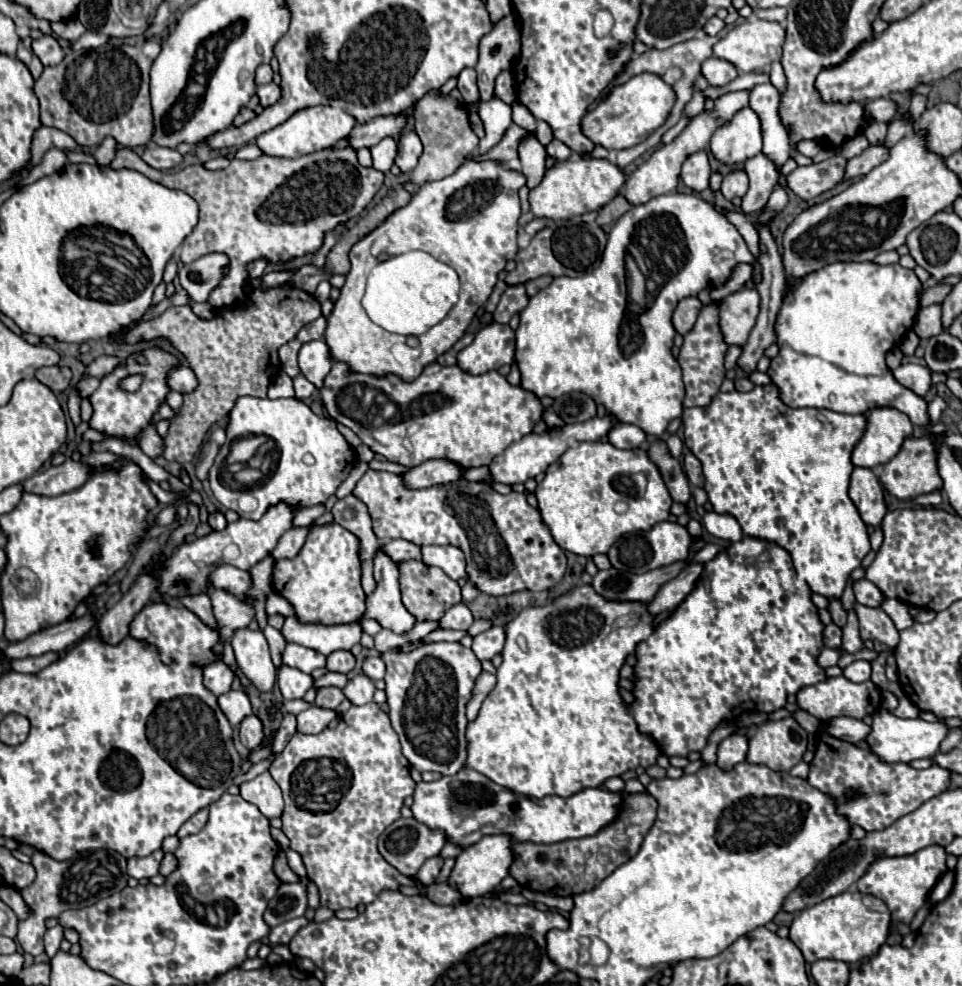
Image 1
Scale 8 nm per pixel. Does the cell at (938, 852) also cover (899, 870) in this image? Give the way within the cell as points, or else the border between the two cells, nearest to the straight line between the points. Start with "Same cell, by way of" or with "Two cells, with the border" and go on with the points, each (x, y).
Same cell, by way of (933, 848), (917, 871)

